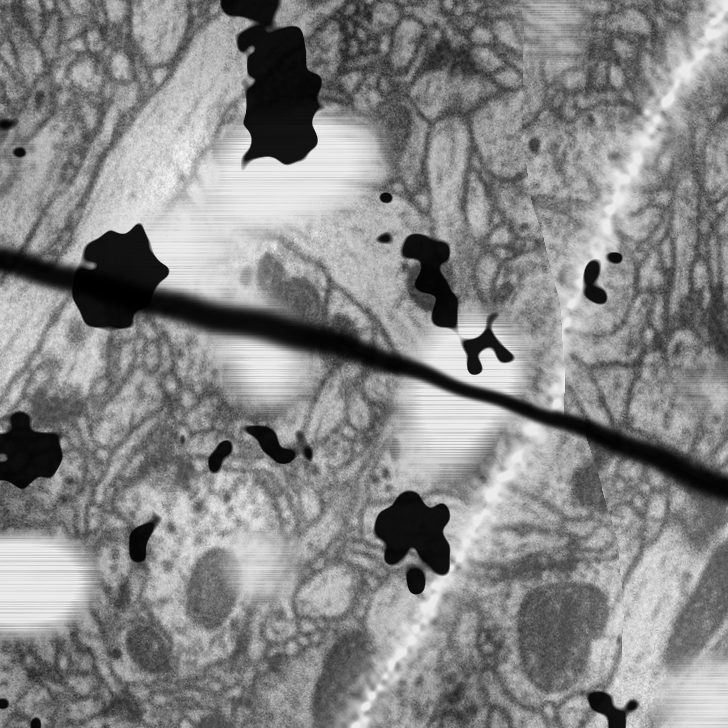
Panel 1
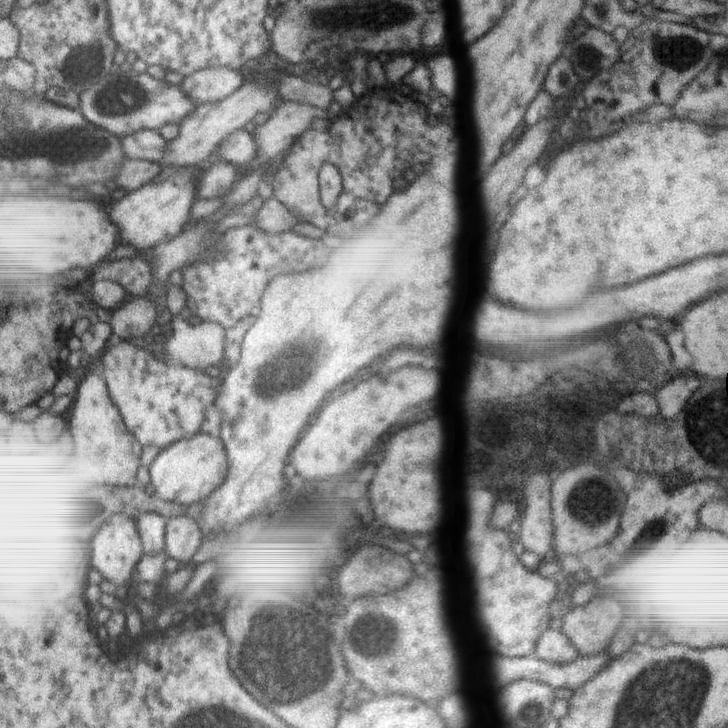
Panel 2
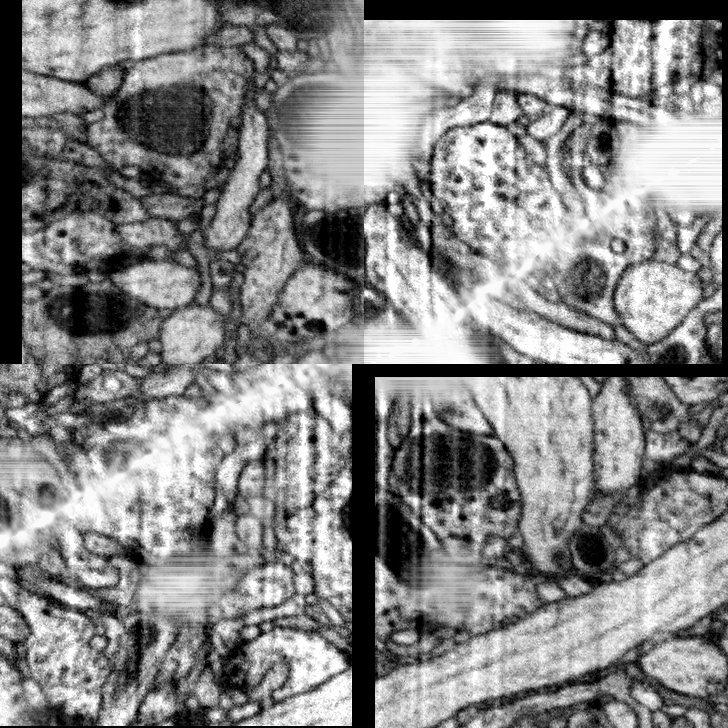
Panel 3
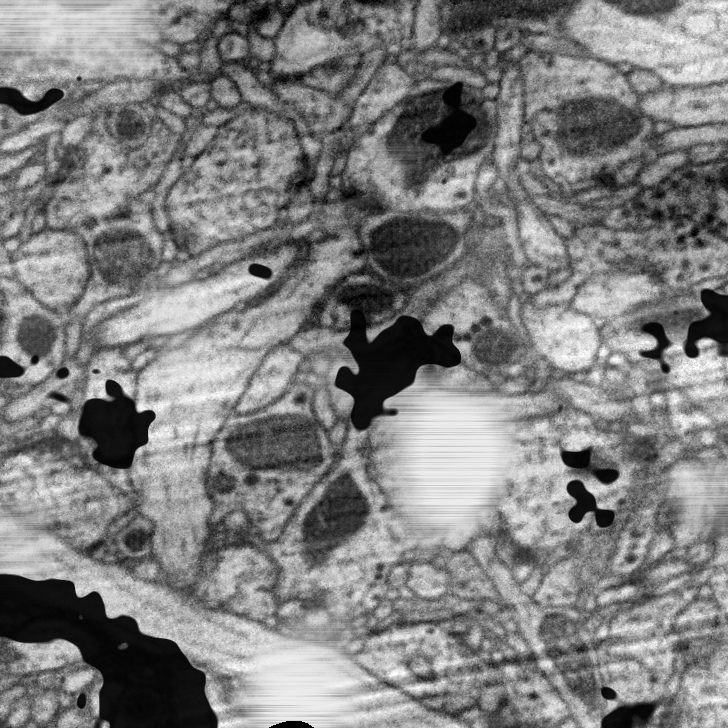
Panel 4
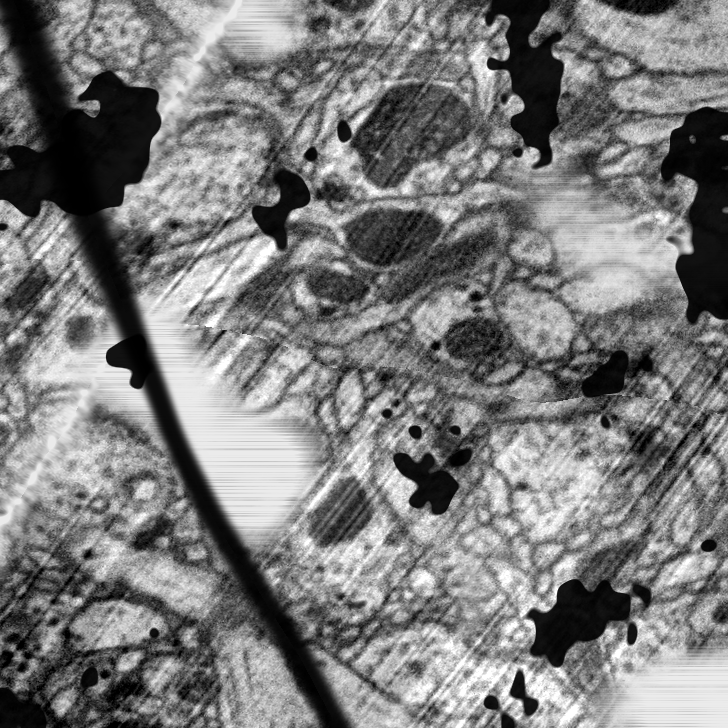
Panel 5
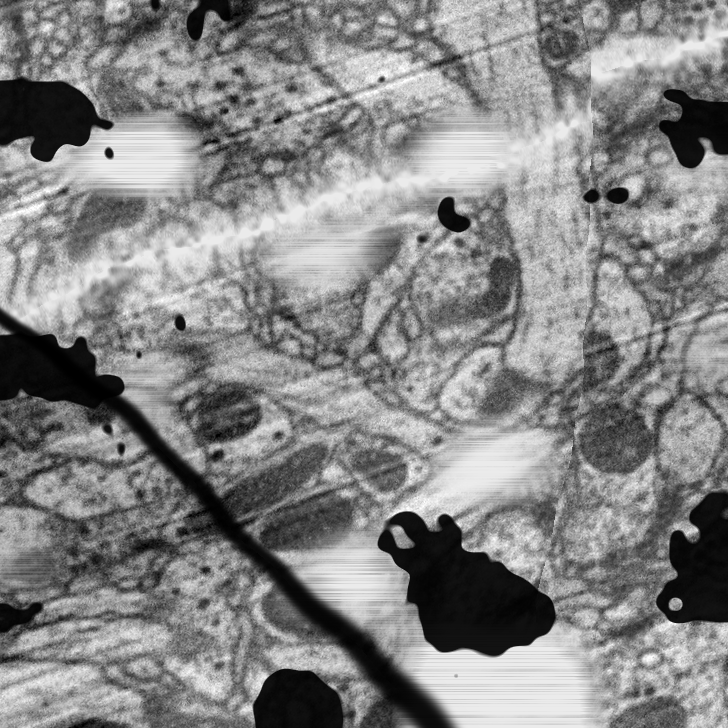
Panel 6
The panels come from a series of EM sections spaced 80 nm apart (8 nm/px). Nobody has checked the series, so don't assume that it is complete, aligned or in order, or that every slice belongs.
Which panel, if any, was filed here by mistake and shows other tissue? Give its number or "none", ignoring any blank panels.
2

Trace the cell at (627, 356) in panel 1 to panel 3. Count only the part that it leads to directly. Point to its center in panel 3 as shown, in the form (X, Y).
(476, 108)

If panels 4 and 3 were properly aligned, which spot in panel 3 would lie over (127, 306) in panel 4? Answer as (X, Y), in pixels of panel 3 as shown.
(582, 332)

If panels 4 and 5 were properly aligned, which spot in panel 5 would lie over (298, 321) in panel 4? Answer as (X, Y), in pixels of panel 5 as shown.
(273, 313)

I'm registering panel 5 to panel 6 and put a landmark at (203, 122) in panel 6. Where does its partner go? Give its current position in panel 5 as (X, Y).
(502, 649)

